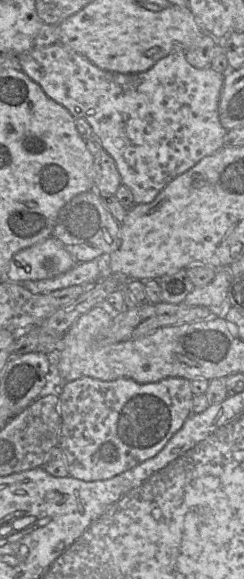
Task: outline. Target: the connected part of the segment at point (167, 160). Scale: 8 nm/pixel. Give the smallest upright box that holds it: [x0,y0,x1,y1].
[19,43,227,204]

